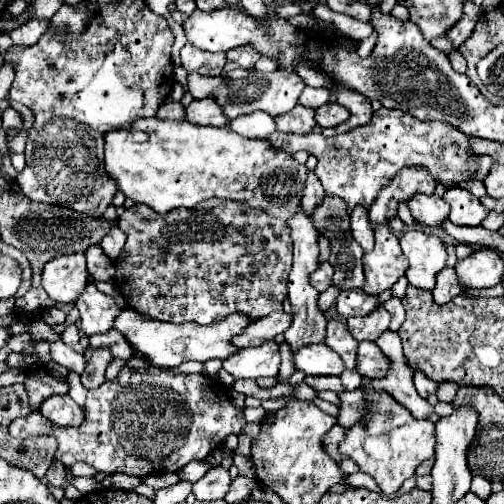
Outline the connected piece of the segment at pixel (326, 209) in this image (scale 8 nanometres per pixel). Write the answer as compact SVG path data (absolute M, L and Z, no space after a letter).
M325 199L315 211L315 225L321 229L323 237L331 241L331 257L329 263L335 269L333 285L341 291L345 289L361 289L365 283L361 257L363 249L351 239L349 215L343 211L343 203L339 199Z

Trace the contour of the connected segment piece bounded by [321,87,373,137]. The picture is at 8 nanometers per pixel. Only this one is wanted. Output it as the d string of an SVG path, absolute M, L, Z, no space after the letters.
M335 87L335 91L337 91L337 103L345 105L351 111L351 117L345 123L337 125L337 127L323 129L321 133L325 137L333 137L337 133L345 133L349 129L365 125L373 115L371 103L367 103L367 99L363 99L363 95L355 95L351 91L343 91L343 87Z

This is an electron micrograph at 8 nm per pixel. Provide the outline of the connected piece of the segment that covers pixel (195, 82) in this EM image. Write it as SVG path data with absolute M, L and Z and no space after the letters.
M187 73L187 87L195 99L211 97L211 93L221 85L225 85L221 77L203 77L199 73Z

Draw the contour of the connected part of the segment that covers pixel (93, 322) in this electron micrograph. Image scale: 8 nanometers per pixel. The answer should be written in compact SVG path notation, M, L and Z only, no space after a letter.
M93 283L85 287L83 295L75 301L75 307L81 313L81 329L87 335L111 331L119 315L115 301L109 295L101 293Z

